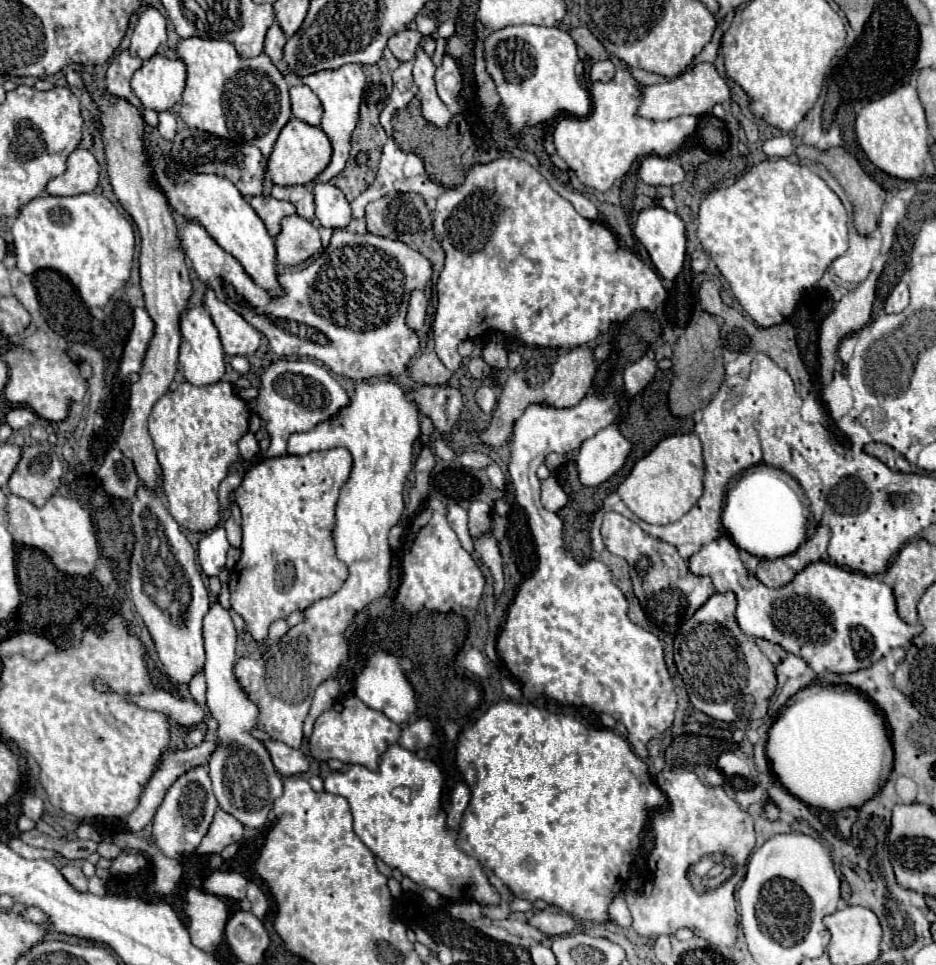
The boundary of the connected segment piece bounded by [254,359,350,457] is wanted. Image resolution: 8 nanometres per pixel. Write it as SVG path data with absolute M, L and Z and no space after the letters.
M282 359L272 363L262 373L260 395L256 397L256 415L264 421L272 441L266 449L266 457L280 457L286 453L286 441L292 433L310 431L314 425L332 417L350 401L348 393L338 385L338 381L316 361L310 359Z

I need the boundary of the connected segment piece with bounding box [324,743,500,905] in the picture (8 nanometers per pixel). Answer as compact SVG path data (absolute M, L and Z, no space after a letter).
M394 743L382 755L378 771L368 771L362 765L352 765L348 771L334 771L324 779L324 789L328 793L342 795L344 799L348 799L354 815L354 833L388 867L398 869L402 875L410 877L416 885L424 889L438 891L438 895L442 897L448 897L448 899L470 897L476 903L496 905L500 901L498 891L488 883L488 877L484 875L482 865L474 857L468 857L462 849L458 849L456 831L446 829L446 813L442 811L441 806L443 783L443 776L432 761L422 761L414 753Z

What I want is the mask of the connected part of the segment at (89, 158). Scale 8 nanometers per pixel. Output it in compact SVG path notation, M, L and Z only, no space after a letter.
M76 149L68 157L68 169L64 175L54 177L46 191L50 195L80 195L90 193L98 185L98 161L88 149Z

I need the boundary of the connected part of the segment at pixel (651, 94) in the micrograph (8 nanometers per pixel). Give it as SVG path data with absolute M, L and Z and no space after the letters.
M698 63L692 69L686 69L684 75L672 81L644 87L642 105L638 113L646 119L660 119L660 121L674 119L680 115L704 115L704 113L710 113L716 103L724 103L728 99L730 99L730 87L726 79L718 73L718 69L712 63Z

